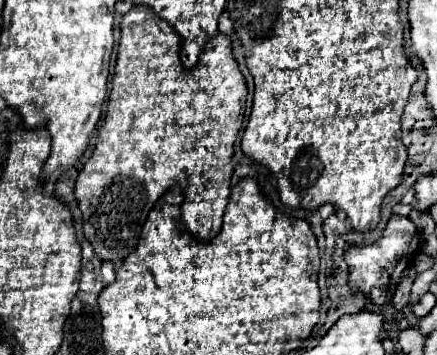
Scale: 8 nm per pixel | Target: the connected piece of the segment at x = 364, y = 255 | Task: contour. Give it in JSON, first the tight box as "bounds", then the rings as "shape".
{"bounds":[344,216,420,306],"shape":[[[392,216],[378,242],[370,244],[370,246],[352,244],[346,250],[344,260],[348,264],[348,286],[354,292],[362,294],[370,304],[388,306],[392,302],[396,286],[400,284],[402,272],[414,262],[418,248],[420,248],[420,234],[418,234],[414,222],[404,216]]]}

